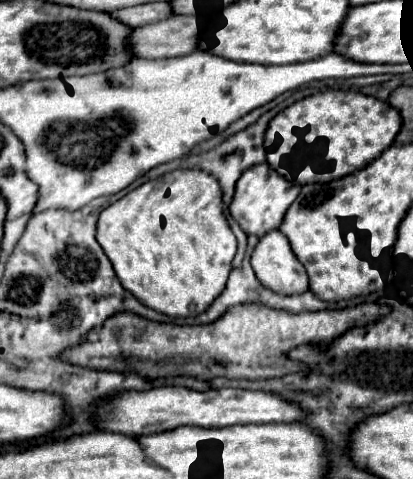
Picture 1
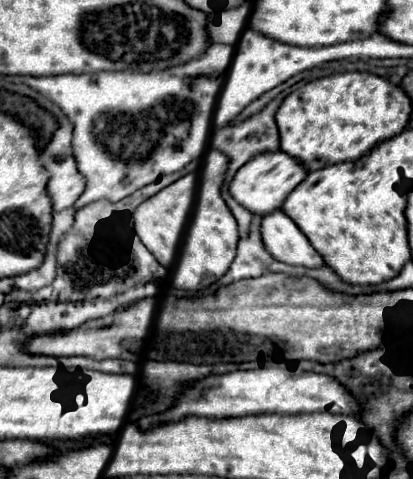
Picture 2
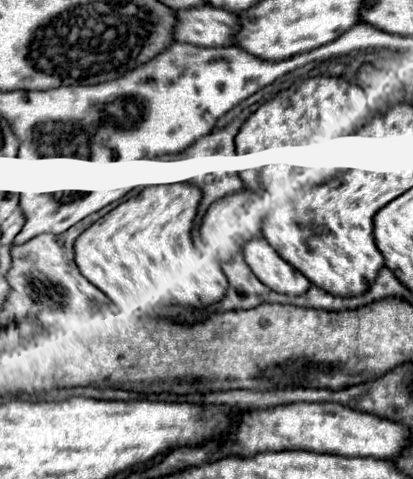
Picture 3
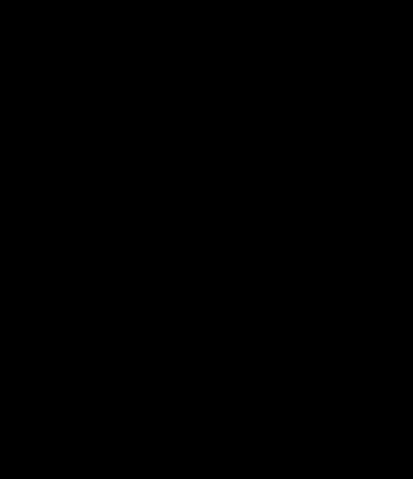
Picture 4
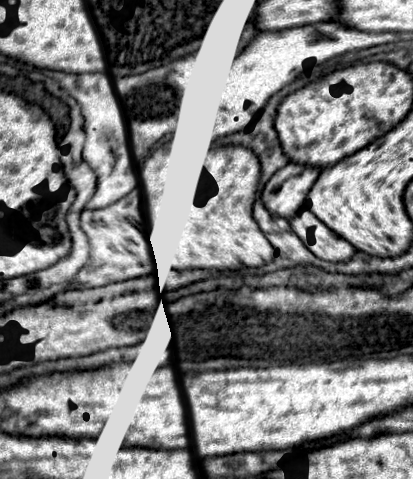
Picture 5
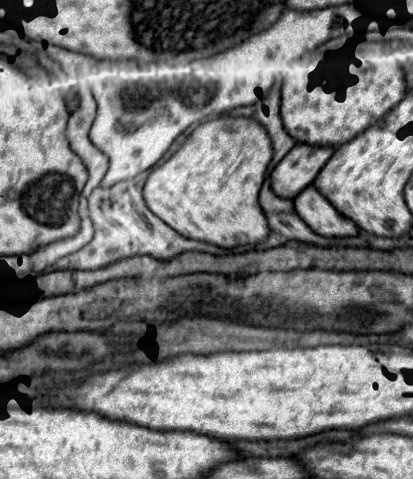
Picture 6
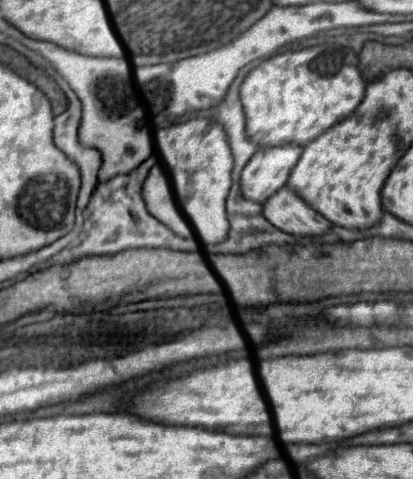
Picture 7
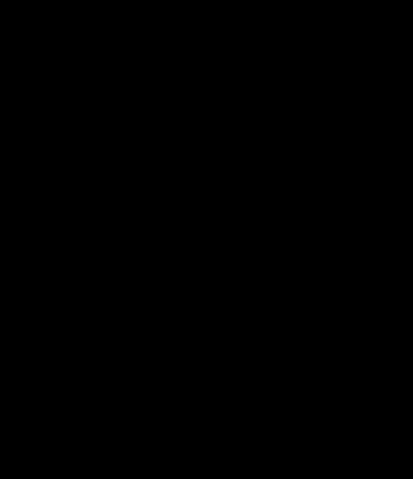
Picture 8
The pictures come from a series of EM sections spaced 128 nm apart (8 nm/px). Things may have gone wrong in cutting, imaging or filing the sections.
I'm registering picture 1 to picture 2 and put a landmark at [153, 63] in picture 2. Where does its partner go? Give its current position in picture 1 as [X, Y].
[108, 73]

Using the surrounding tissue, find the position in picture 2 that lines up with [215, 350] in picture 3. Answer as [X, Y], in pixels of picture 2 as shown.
[225, 312]

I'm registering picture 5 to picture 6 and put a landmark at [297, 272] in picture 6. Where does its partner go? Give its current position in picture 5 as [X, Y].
[313, 287]

